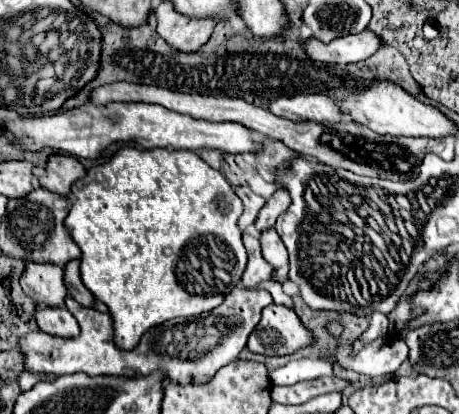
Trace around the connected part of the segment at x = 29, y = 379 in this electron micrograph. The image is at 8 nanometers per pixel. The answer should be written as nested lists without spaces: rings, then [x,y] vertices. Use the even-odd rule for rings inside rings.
[[[25,371],[25,373],[21,373],[19,375],[19,387],[21,387],[21,391],[29,391],[37,381],[55,381],[57,377],[55,375],[49,375],[49,373],[29,373],[29,371]]]

